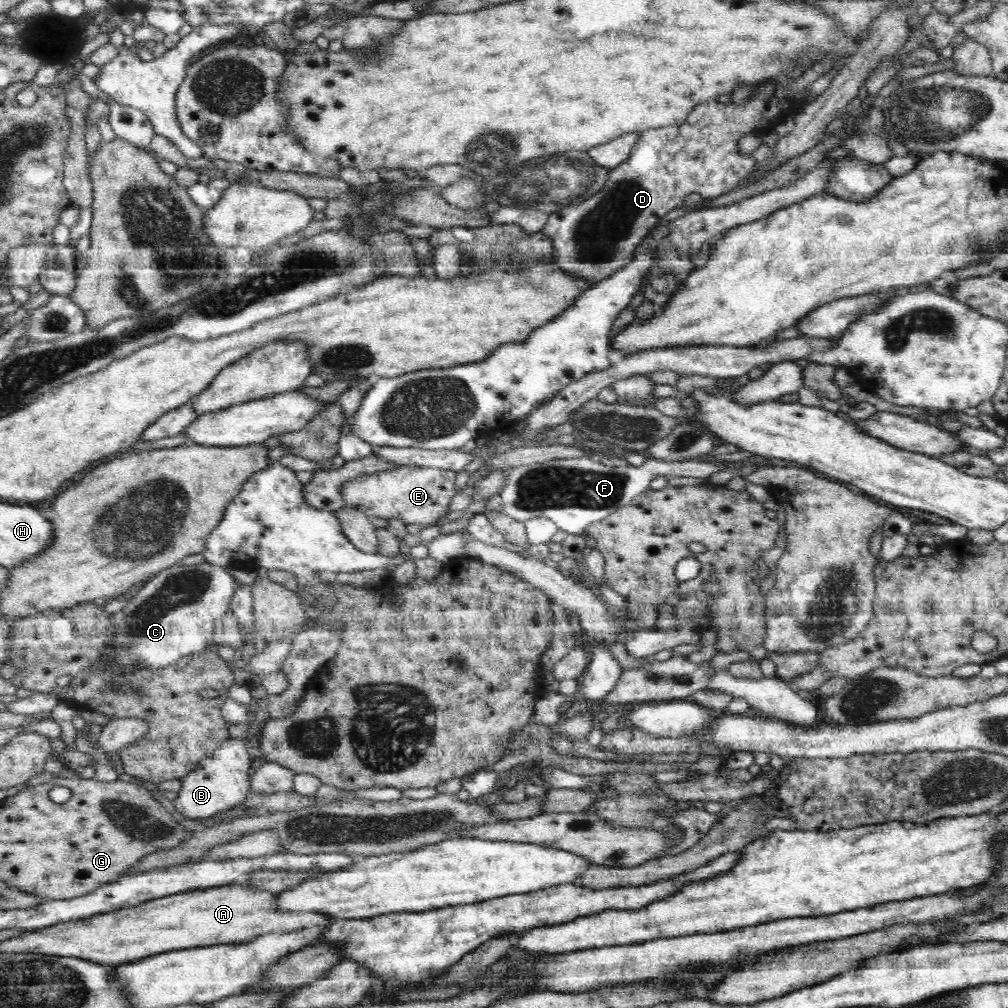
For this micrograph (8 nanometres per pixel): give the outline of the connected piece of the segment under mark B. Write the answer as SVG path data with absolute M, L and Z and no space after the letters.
M228 738L226 743L214 750L208 758L205 758L196 770L181 779L181 789L176 799L172 801L176 811L190 817L190 819L208 819L209 817L214 817L217 813L225 812L234 809L234 806L241 805L250 793L251 782L250 774L248 773L250 768L252 766L250 765L250 754L246 749L246 739Z

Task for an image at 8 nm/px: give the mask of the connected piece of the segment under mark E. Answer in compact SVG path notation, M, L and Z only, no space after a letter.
M402 465L396 469L379 471L375 474L358 476L350 482L343 484L339 492L343 496L345 506L362 511L371 520L376 518L397 518L404 524L422 524L422 526L442 527L442 520L450 514L450 502L456 494L456 471L434 468L421 468L417 466Z

